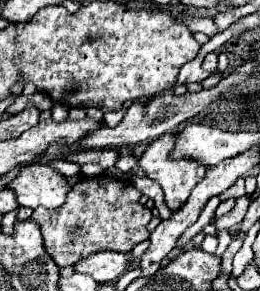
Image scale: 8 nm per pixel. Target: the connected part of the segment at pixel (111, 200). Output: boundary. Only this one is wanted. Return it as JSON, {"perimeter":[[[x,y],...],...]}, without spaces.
{"perimeter":[[[83,177],[69,193],[63,207],[55,211],[35,209],[33,219],[41,227],[45,251],[57,267],[75,265],[97,251],[129,253],[137,243],[149,239],[147,223],[151,211],[139,203],[141,191],[131,181],[117,181],[111,177]]]}

